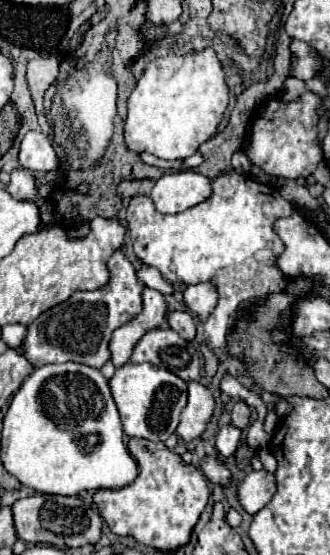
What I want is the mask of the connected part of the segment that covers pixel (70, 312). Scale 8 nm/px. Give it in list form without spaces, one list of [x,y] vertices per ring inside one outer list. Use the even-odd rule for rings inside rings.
[[[115,250],[115,254],[111,254],[111,258],[107,260],[107,270],[109,270],[109,282],[107,286],[99,288],[99,290],[93,290],[93,292],[75,292],[69,300],[61,302],[59,306],[53,306],[51,310],[43,312],[31,326],[29,326],[29,334],[23,342],[25,346],[25,356],[27,360],[39,368],[43,364],[49,364],[49,362],[79,362],[79,364],[87,364],[87,366],[93,366],[93,368],[101,368],[107,360],[109,360],[109,338],[111,338],[111,332],[125,324],[127,320],[131,320],[133,316],[137,316],[141,312],[141,290],[143,290],[143,284],[139,284],[137,276],[135,276],[135,268],[131,266],[129,258],[125,256],[123,250]]]

